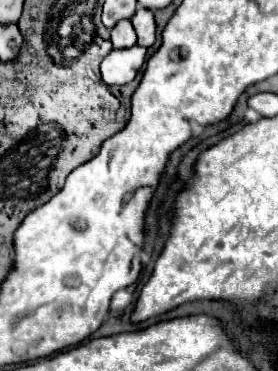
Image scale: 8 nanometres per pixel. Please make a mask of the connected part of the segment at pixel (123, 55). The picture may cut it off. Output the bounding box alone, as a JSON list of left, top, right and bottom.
[100,45,146,85]

